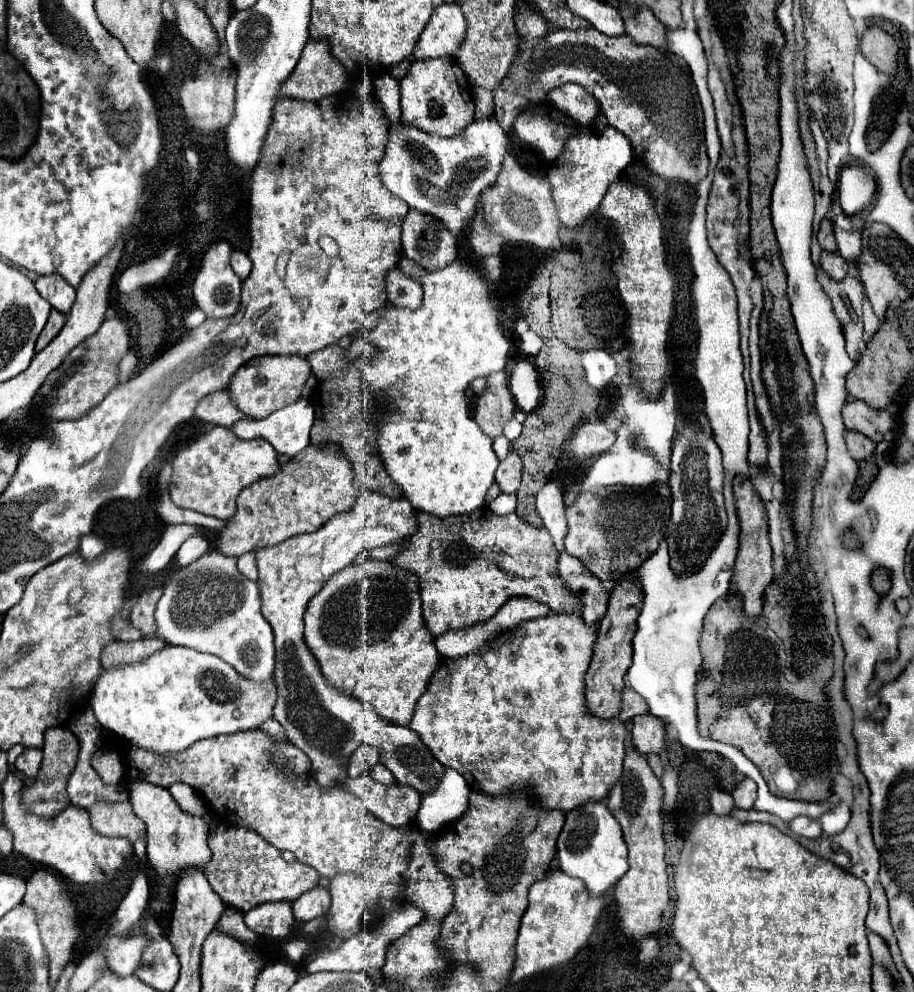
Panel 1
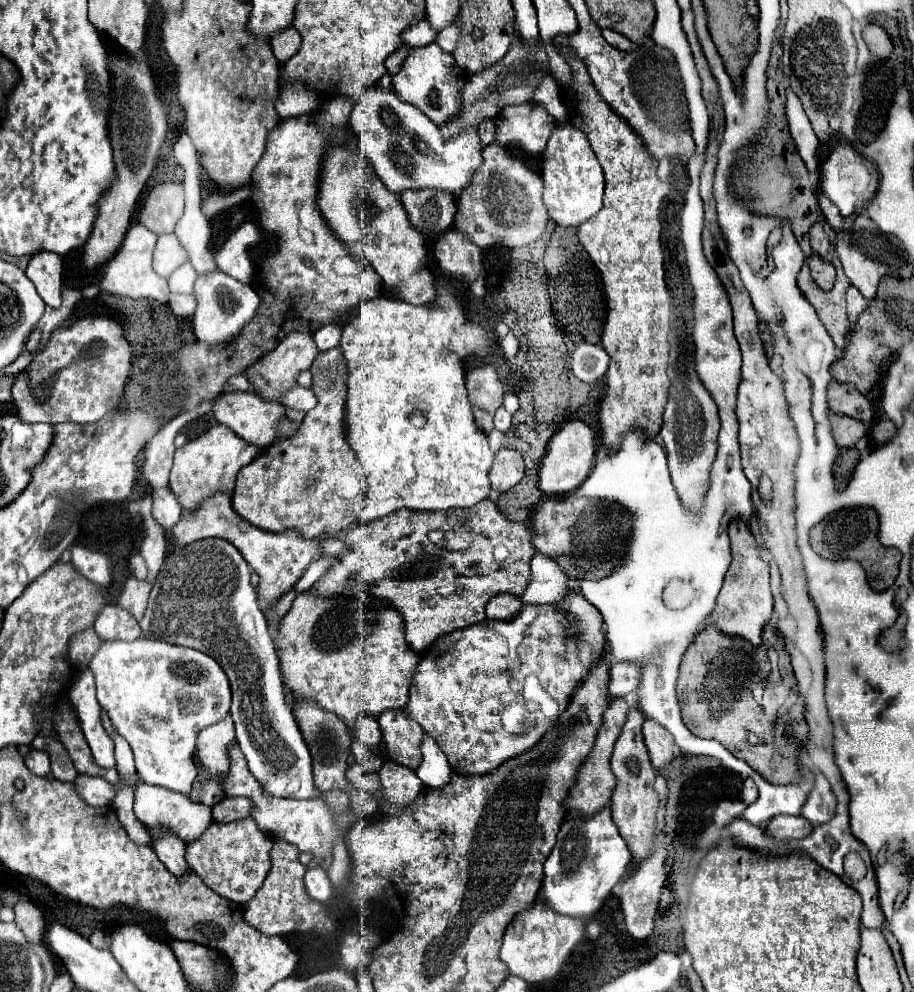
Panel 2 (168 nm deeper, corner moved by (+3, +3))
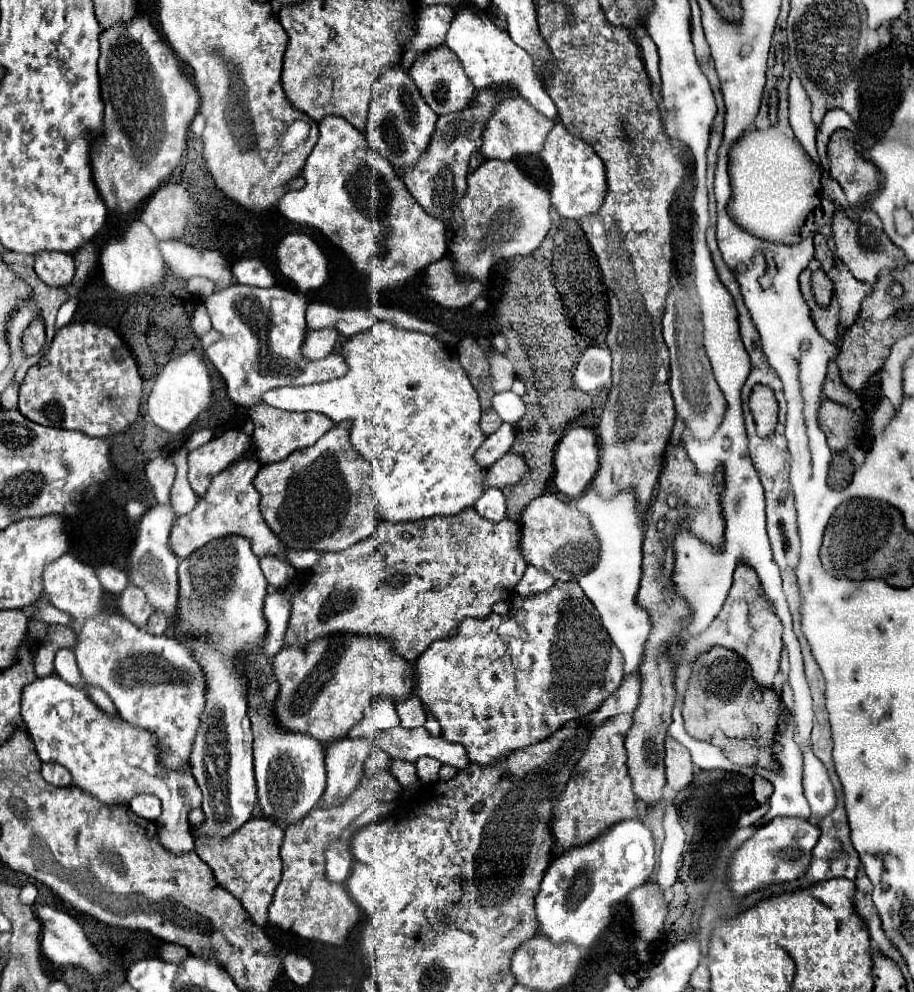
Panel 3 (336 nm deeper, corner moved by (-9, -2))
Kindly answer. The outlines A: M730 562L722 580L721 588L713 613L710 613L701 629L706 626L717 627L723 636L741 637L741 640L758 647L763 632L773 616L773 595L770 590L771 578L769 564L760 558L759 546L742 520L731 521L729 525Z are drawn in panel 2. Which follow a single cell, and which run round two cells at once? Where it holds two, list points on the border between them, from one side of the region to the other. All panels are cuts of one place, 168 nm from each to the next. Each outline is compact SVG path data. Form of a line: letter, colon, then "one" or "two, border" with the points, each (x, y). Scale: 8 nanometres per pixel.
A: one

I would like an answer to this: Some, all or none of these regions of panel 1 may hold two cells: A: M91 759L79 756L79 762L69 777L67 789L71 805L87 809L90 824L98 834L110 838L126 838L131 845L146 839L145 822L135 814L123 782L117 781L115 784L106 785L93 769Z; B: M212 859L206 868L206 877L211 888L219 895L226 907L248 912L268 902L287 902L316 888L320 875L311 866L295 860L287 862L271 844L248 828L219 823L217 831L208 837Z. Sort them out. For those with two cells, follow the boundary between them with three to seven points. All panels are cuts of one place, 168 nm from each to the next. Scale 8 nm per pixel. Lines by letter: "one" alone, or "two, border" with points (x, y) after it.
A: two, border (127, 799), (98, 799), (86, 808)
B: one

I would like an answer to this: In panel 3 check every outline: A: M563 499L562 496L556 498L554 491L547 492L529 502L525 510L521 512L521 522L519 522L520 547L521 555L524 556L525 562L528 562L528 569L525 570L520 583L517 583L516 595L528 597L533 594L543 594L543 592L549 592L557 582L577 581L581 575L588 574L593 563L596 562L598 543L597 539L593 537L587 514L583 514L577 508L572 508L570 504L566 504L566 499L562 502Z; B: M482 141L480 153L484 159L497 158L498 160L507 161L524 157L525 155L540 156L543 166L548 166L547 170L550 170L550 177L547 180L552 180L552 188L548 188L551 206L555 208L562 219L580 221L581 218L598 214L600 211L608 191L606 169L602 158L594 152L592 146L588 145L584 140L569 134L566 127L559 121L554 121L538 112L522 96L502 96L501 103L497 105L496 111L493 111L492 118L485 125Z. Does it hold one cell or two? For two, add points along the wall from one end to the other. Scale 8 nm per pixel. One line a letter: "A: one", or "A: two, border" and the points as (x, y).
A: two, border (528, 565), (531, 564), (537, 568), (543, 568), (557, 581)
B: two, border (556, 121), (544, 139), (540, 155)

